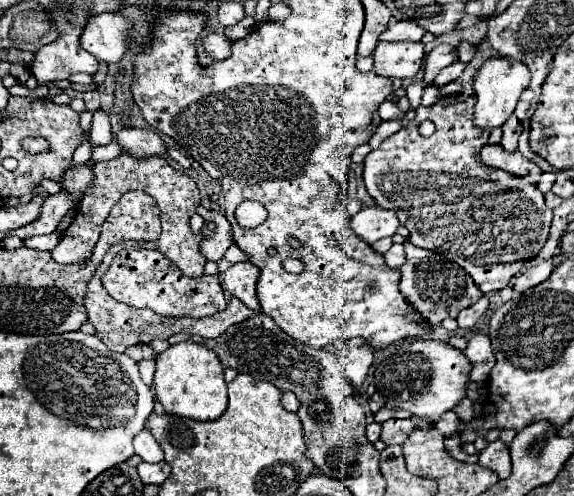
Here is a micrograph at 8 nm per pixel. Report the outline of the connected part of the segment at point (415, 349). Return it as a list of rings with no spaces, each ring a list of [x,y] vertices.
[[[416,340],[398,348],[392,356],[376,366],[374,384],[384,396],[386,404],[428,420],[450,412],[464,398],[470,368],[472,366],[468,364],[468,358],[450,344],[440,340]]]

